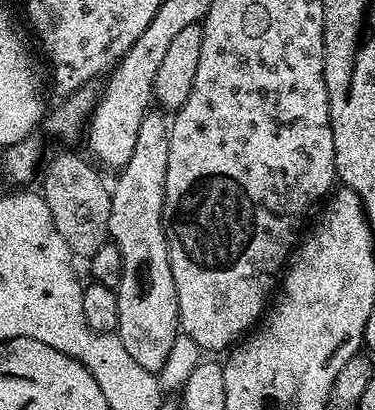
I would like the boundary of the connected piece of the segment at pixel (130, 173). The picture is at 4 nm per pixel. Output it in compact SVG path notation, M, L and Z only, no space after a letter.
M158 110L146 113L144 122L140 122L140 134L136 134L136 147L132 149L132 158L117 173L118 181L112 184L110 194L110 217L106 227L109 239L120 250L122 273L117 286L118 305L120 306L120 322L116 335L124 342L124 350L128 350L128 358L134 359L144 370L161 373L172 346L180 335L178 323L178 299L176 298L176 282L172 278L170 265L170 247L166 241L166 231L162 221L164 210L164 178L168 174L168 142L170 141L170 125L167 117Z

